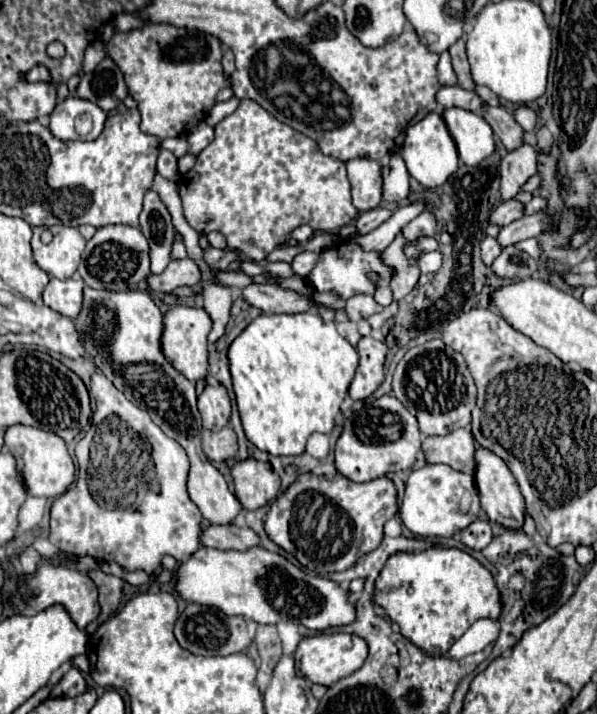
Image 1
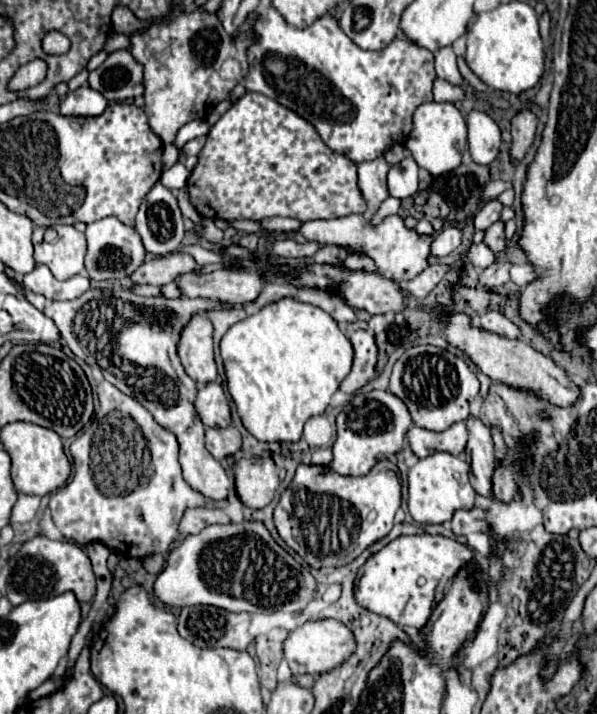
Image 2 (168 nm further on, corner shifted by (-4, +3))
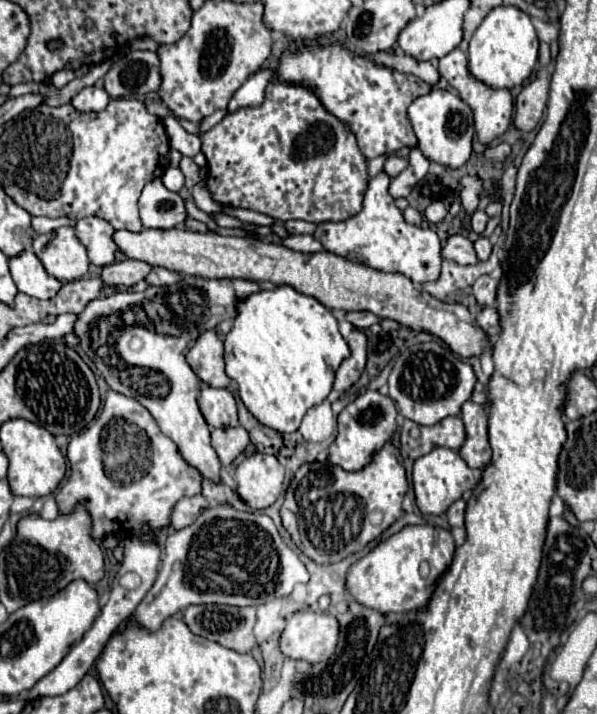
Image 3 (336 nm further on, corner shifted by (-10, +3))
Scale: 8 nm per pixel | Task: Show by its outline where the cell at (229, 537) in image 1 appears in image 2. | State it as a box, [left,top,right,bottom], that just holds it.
[180,508,230,534]

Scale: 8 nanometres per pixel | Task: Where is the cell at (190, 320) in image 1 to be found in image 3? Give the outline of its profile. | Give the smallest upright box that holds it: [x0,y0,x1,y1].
[186,330,230,388]

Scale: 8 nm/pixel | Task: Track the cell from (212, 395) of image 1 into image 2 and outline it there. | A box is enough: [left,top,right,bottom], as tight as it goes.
[194,382,230,428]

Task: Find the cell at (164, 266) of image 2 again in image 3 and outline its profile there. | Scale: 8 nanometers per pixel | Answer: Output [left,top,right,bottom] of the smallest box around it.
[102,260,152,286]

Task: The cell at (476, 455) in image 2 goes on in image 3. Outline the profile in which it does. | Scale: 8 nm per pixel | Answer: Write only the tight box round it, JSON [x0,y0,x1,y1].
[460,400,490,470]

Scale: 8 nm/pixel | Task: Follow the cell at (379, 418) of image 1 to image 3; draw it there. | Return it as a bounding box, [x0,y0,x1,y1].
[328,390,398,472]

